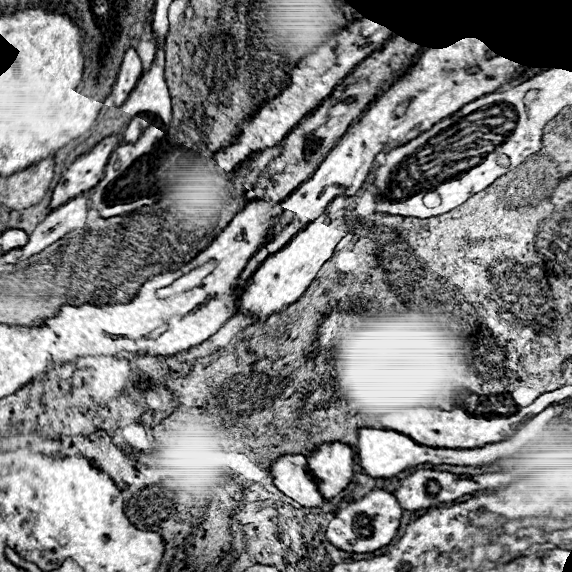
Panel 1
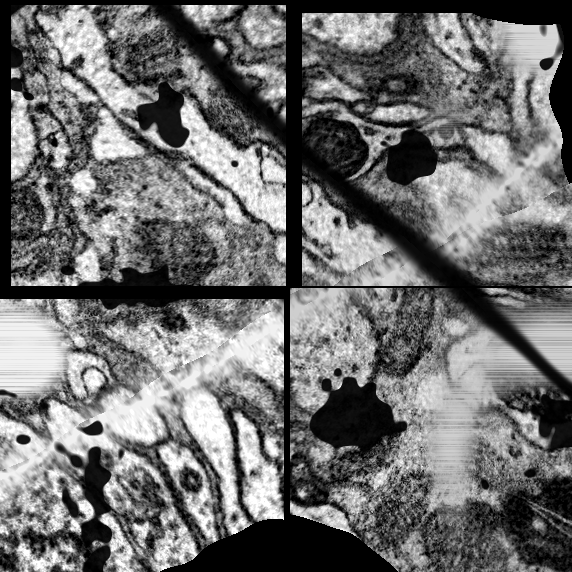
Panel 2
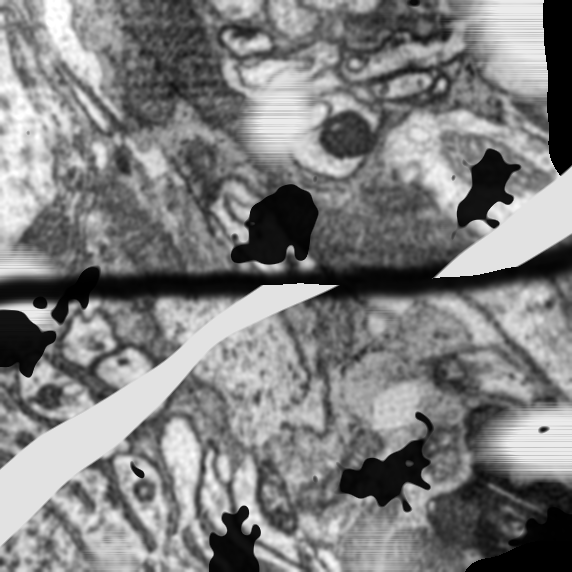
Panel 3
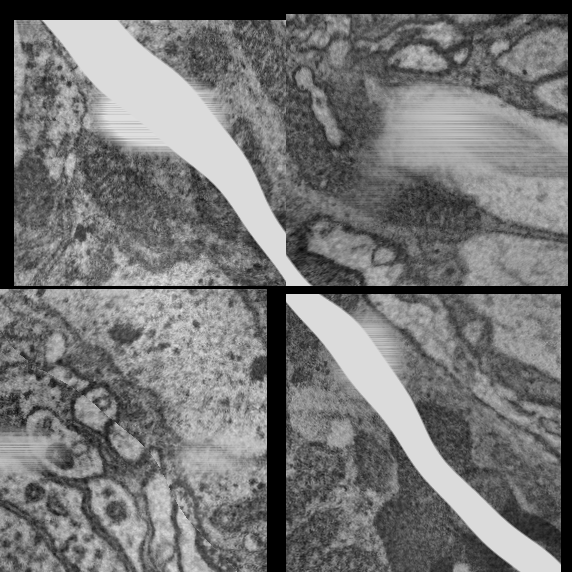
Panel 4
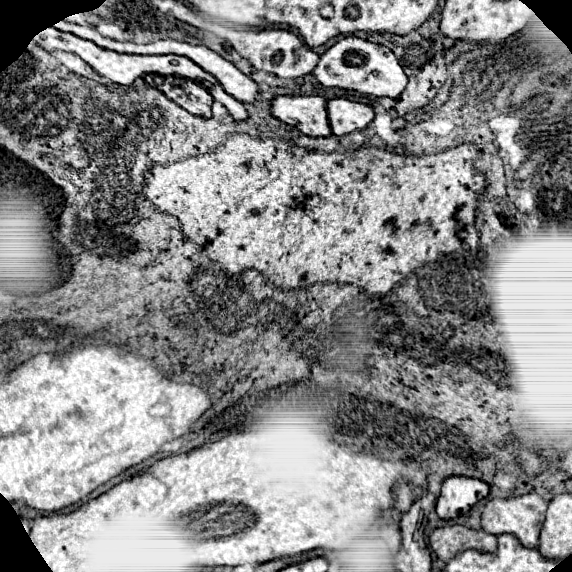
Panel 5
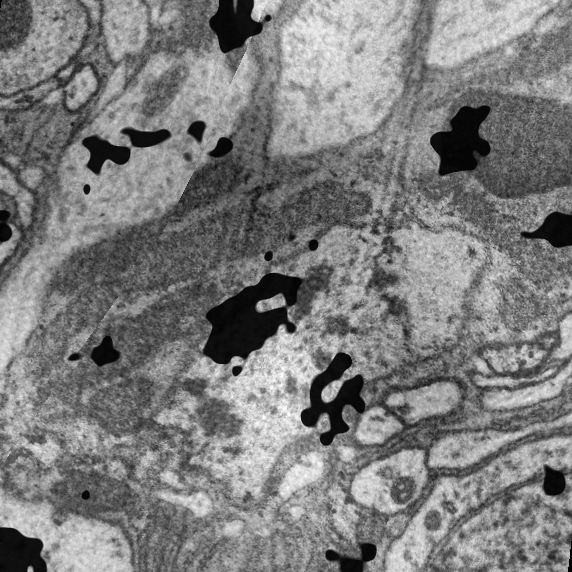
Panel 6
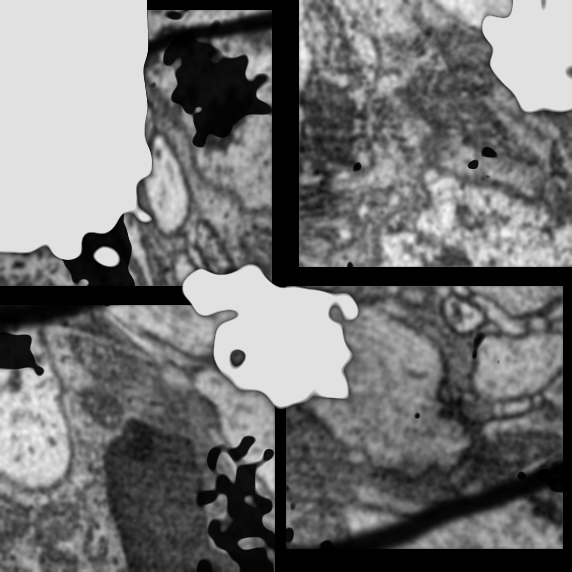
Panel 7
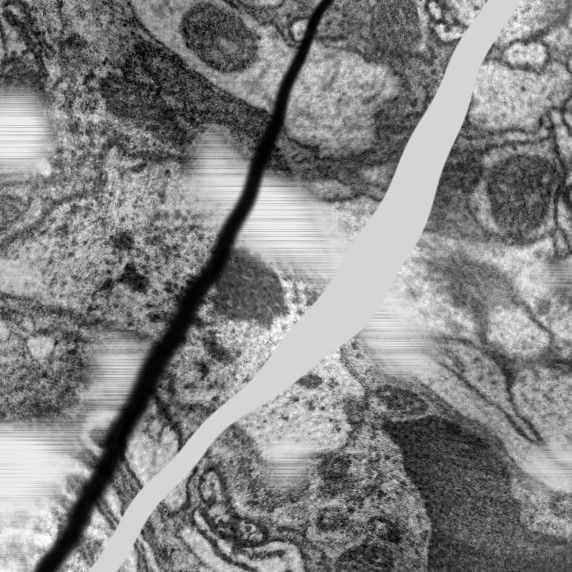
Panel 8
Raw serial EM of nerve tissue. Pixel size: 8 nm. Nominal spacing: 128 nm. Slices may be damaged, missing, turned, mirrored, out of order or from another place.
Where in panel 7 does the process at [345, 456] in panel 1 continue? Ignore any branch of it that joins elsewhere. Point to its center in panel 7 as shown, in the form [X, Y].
[167, 194]

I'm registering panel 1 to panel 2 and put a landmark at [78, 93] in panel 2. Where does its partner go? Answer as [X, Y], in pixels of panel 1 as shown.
[45, 397]

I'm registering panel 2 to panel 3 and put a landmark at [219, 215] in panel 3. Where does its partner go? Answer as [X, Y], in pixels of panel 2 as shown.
[261, 200]

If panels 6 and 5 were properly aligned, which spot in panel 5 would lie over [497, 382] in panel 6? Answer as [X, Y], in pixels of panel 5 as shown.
[213, 85]

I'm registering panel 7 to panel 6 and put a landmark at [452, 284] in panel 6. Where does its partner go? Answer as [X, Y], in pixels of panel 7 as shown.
[8, 440]

